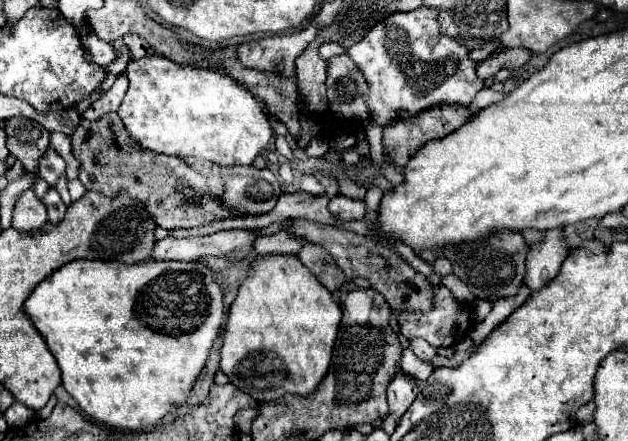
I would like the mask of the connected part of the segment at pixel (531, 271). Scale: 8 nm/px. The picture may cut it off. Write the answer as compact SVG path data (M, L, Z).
M562 229L544 233L544 241L530 247L526 259L526 287L530 291L544 289L560 271L562 261L568 255L568 247L562 241Z

